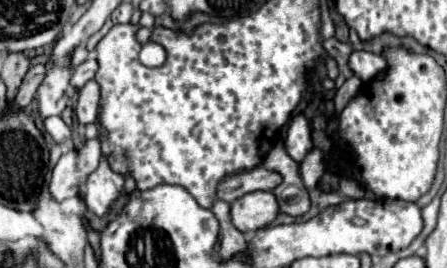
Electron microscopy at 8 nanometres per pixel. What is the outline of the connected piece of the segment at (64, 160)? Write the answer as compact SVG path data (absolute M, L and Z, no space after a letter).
M87 139L83 143L83 149L69 151L59 159L59 163L53 169L51 181L49 181L49 193L55 201L63 201L67 197L75 197L85 183L87 175L99 165L101 157L101 141L99 139Z

